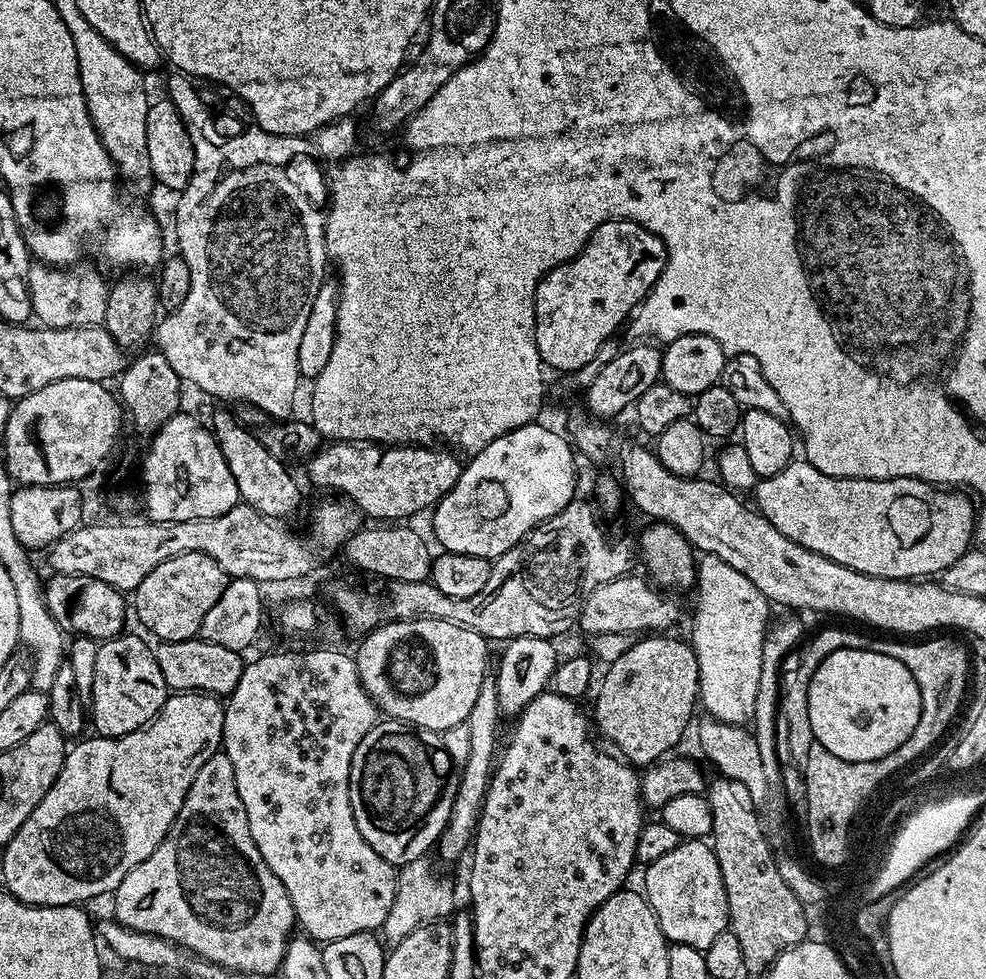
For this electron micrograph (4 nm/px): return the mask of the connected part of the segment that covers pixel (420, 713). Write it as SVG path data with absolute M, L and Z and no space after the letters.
M392 618L369 632L359 643L360 649L354 652L356 669L362 686L368 692L369 698L376 703L377 709L385 717L398 720L425 733L443 734L449 732L454 726L464 724L474 707L482 680L490 670L488 668L489 641L462 624L445 620Z

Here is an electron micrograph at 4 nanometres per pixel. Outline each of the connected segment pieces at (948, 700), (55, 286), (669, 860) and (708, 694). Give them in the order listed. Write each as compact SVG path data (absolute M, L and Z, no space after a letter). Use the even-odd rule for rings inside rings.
M940 634L937 640L924 638L921 644L892 644L886 650L896 656L914 674L920 691L920 721L912 731L912 740L924 740L929 750L936 748L936 743L944 736L944 731L952 724L960 703L964 700L964 687L970 678L970 652L958 641L951 640L951 635ZM960 656L960 660L956 660ZM956 664L960 664L960 672L956 672Z
M44 262L31 265L28 283L32 293L32 306L37 313L44 312L43 323L49 328L71 328L73 326L96 326L104 319L105 300L108 297L109 285L105 284L103 274L92 264L81 268L67 266L49 266ZM80 292L80 301L76 308L68 300L68 295L76 296Z
M688 838L679 844L670 854L662 854L653 864L647 865L644 871L643 895L658 918L658 926L662 934L673 944L685 944L698 949L706 949L718 934L729 927L728 903L726 890L722 882L722 870L718 870L718 858L712 852L711 843L700 838Z
M709 552L701 553L697 561L697 590L690 643L699 664L701 705L717 720L745 725L756 715L758 683L766 651L764 632L772 609L770 601L744 574ZM704 650L706 662L702 658Z

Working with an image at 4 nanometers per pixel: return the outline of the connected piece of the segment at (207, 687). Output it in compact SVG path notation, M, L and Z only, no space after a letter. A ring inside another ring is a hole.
M199 638L160 642L155 645L154 651L158 670L162 670L162 678L173 693L203 692L217 698L227 698L238 686L246 663L241 653Z

